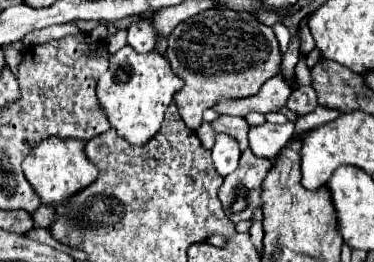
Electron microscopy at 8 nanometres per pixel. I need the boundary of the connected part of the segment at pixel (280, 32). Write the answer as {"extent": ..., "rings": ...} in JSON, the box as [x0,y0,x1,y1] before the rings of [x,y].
{"extent":[273,23,291,53],"rings":[[[275,23],[275,25],[273,25],[273,31],[275,31],[275,37],[277,37],[277,41],[279,41],[281,53],[285,53],[285,51],[287,51],[287,45],[289,45],[289,39],[291,39],[289,29],[287,29],[283,23]]]}

